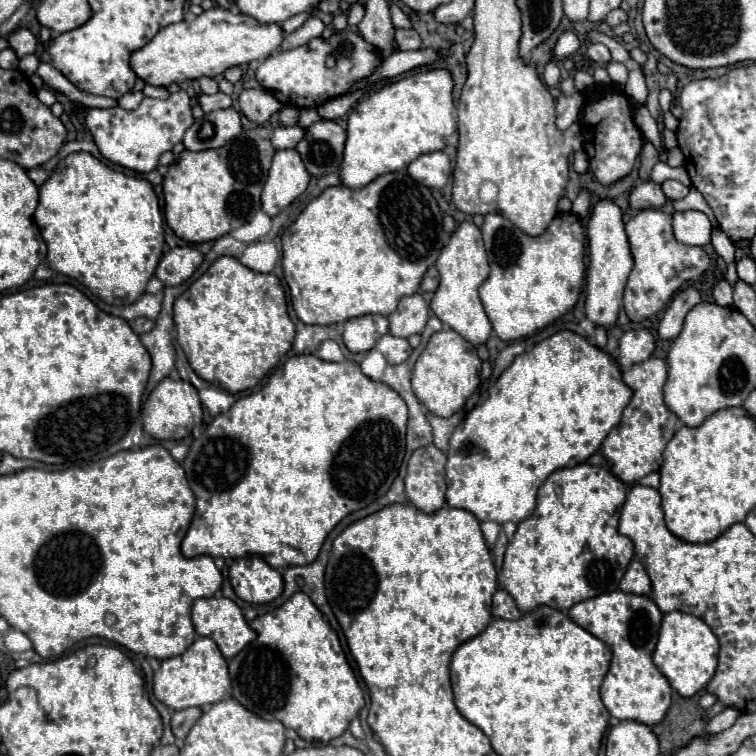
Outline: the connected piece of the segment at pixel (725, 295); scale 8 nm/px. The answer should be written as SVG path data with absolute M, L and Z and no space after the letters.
M721 280L721 282L715 286L715 290L713 290L713 298L715 298L715 302L717 302L719 306L729 308L729 306L733 304L733 290L731 290L729 282Z

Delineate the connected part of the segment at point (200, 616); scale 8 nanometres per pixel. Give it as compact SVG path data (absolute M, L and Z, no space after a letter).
M199 598L193 604L193 626L199 636L213 638L227 660L257 636L245 622L241 608L229 598Z

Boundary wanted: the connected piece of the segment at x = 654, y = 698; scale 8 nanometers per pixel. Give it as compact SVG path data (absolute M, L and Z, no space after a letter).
M621 590L609 592L609 594L601 594L589 600L583 600L579 604L575 604L573 608L569 608L569 616L573 622L581 624L581 628L585 628L587 632L593 632L593 636L597 636L599 640L603 640L611 652L611 668L601 684L601 698L603 704L607 706L609 714L615 716L617 720L635 720L647 726L655 726L663 720L665 712L671 706L671 686L665 680L665 676L657 670L657 666L653 664L653 648L657 644L657 632L661 626L661 610L657 608L657 604L653 604L653 600L649 596L633 596Z

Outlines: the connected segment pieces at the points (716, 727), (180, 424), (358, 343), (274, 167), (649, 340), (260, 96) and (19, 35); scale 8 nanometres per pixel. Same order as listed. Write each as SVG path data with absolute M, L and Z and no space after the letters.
M727 708L727 710L723 710L721 714L717 714L713 720L709 720L709 724L705 726L705 734L709 734L709 736L715 736L715 734L719 734L719 732L723 732L723 730L727 730L727 728L731 728L733 726L733 722L737 720L737 716L739 716L739 712L737 710L733 710L733 708Z
M171 378L161 380L143 404L141 420L145 432L149 432L157 440L181 440L189 436L191 430L203 420L203 408L197 390L185 380L171 380Z
M369 314L345 322L343 342L351 352L369 352L375 342L389 332L389 322L385 316Z
M279 150L273 158L269 178L263 186L261 202L267 216L277 216L285 206L299 198L309 184L309 174L293 150Z
M647 328L629 330L619 340L619 366L627 368L637 362L647 360L655 350L655 340Z
M255 88L255 90L243 90L239 94L239 108L247 116L247 120L255 124L265 124L275 112L283 108L283 104L267 90Z
M21 28L21 30L15 30L13 34L9 34L9 46L17 52L19 58L23 58L25 54L33 54L35 48L37 48L37 38L31 30L27 28Z

